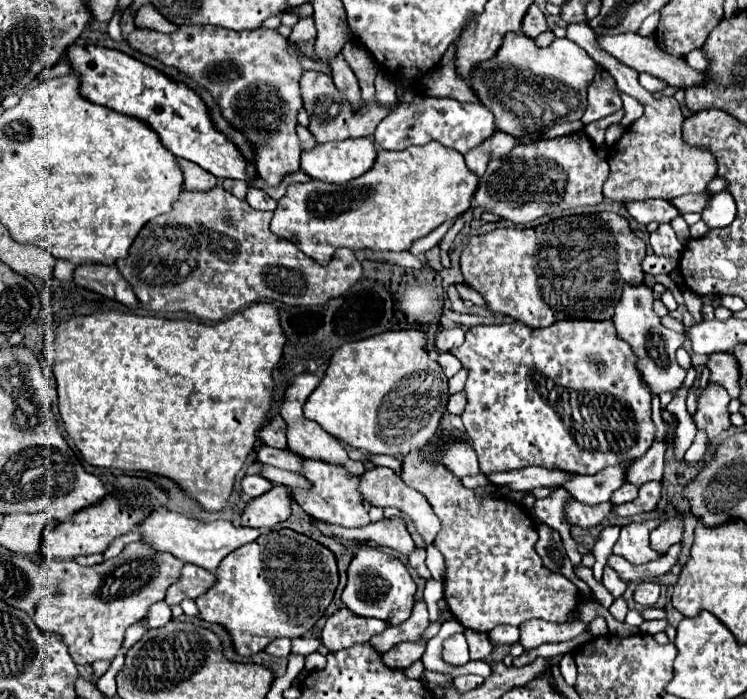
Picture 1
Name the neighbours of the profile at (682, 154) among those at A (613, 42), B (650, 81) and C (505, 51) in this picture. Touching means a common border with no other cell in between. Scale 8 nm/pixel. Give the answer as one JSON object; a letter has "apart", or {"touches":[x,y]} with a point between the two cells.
{"A":{"touches":[616,58]},"B":{"touches":[643,86]},"C":{"touches":[582,48]}}

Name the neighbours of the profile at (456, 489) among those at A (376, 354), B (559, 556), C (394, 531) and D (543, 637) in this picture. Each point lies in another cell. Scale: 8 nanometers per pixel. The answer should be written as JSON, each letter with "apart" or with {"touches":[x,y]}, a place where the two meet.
{"A":{"touches":[417,448]},"B":{"touches":[552,570]},"C":"apart","D":{"touches":[543,620]}}

